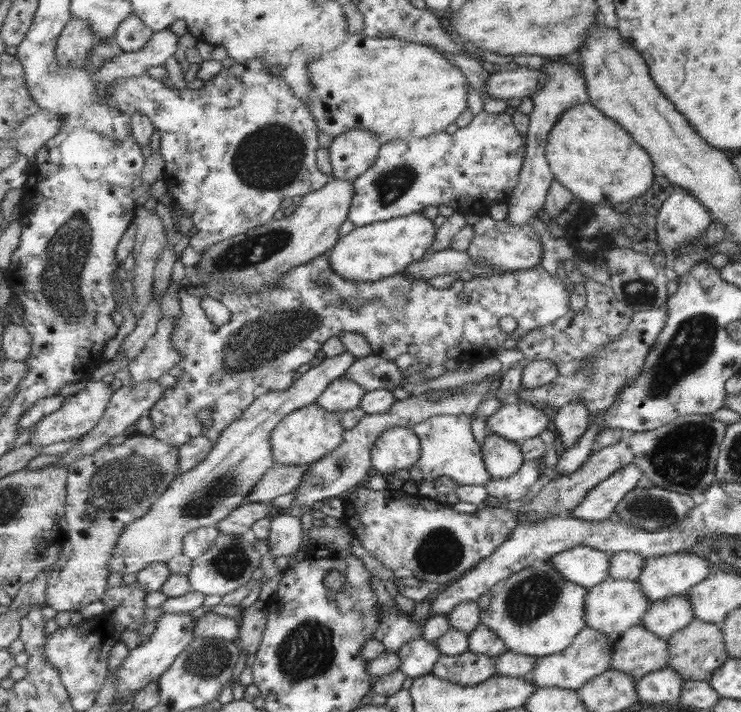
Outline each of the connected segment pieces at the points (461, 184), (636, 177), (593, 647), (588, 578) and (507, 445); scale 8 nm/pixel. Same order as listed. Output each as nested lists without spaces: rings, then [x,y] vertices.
[[[481,112],[465,127],[455,133],[446,131],[425,138],[409,137],[383,145],[375,164],[359,178],[353,180],[355,198],[351,202],[348,220],[355,226],[398,219],[413,213],[421,213],[427,206],[451,206],[455,211],[468,216],[485,215],[495,203],[508,203],[515,187],[519,184],[519,175],[526,159],[527,137],[519,132],[514,115]]]
[[[590,102],[563,112],[549,134],[547,159],[556,180],[588,204],[619,206],[647,194],[655,184],[651,153],[647,153],[618,121]]]
[[[585,627],[579,632],[573,644],[567,647],[563,652],[554,655],[539,657],[539,662],[535,670],[531,670],[529,677],[537,688],[561,687],[567,689],[583,688],[595,676],[602,675],[611,669],[613,664],[613,646],[614,641],[605,635],[605,632],[591,627]]]
[[[578,546],[559,552],[547,561],[551,561],[567,579],[590,589],[611,578],[611,555],[593,547]]]
[[[488,432],[482,444],[483,459],[493,479],[509,478],[527,464],[523,447],[519,442],[502,438],[496,432]]]

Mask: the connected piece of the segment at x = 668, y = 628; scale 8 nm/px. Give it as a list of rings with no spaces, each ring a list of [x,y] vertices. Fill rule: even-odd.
[[[683,594],[652,601],[641,625],[659,637],[668,638],[675,631],[687,627],[691,620],[694,620],[691,601]]]

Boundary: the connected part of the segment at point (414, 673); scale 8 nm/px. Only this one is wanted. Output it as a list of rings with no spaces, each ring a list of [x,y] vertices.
[[[423,636],[404,643],[397,653],[401,657],[401,668],[399,669],[411,678],[433,673],[435,664],[443,656],[443,651],[439,649],[438,645],[431,643]]]

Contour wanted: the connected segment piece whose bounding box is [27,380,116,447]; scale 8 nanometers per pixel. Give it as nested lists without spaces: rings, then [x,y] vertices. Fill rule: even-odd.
[[[101,380],[95,382],[89,381],[85,385],[85,388],[81,389],[77,394],[67,397],[59,409],[37,422],[35,424],[34,434],[29,436],[27,443],[33,443],[33,445],[41,445],[43,447],[49,446],[49,444],[63,442],[63,440],[69,440],[69,438],[82,438],[91,433],[106,416],[107,406],[109,406],[115,391],[111,388],[110,383]]]

